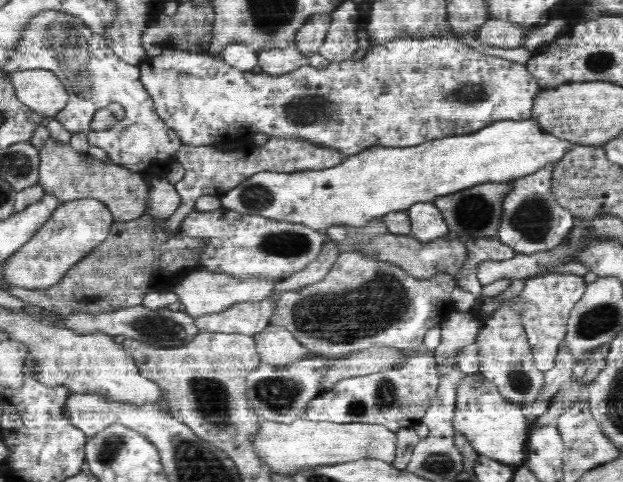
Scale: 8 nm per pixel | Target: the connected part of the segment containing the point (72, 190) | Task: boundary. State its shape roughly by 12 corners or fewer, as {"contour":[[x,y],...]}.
{"contour":[[45,142],[37,185],[61,204],[100,201],[114,222],[146,213],[149,184]]}

